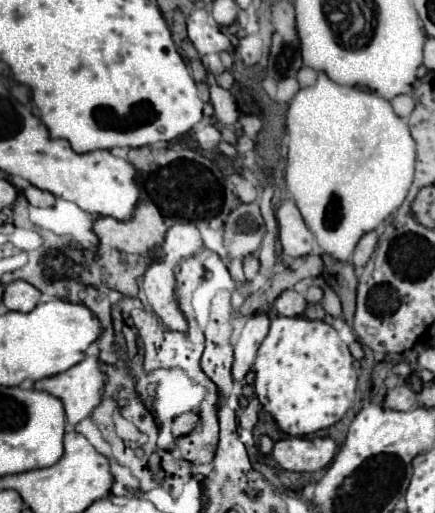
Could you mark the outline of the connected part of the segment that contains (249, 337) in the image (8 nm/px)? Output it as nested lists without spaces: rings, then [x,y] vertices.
[[[256,312],[256,316],[250,316],[238,336],[238,342],[234,346],[234,366],[232,366],[232,376],[234,380],[242,380],[246,372],[252,368],[256,350],[262,344],[264,336],[268,334],[272,316],[268,312]]]

